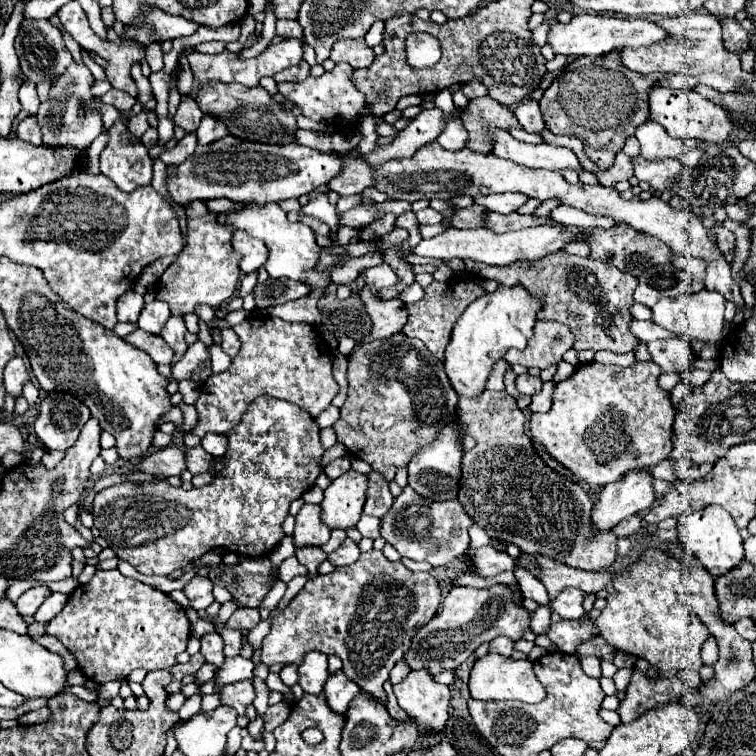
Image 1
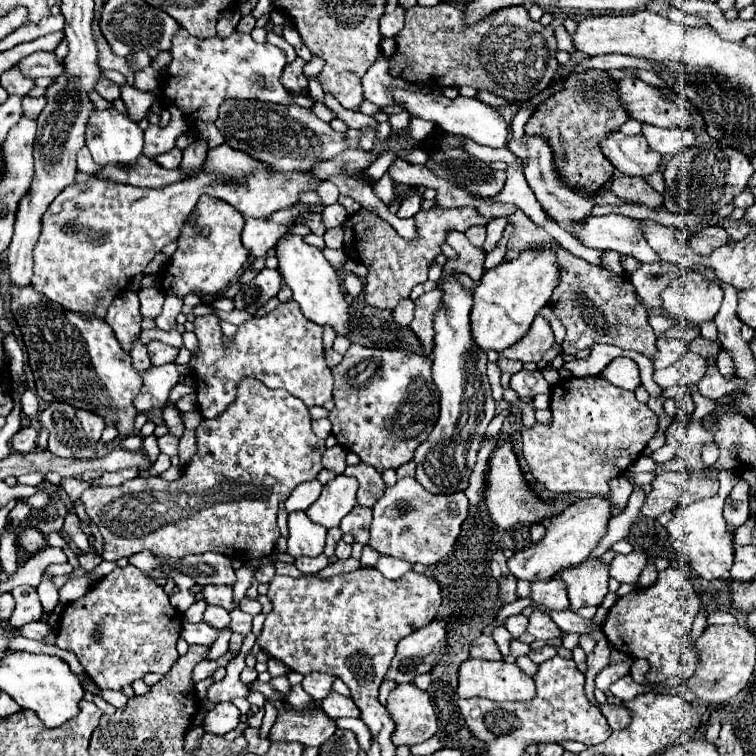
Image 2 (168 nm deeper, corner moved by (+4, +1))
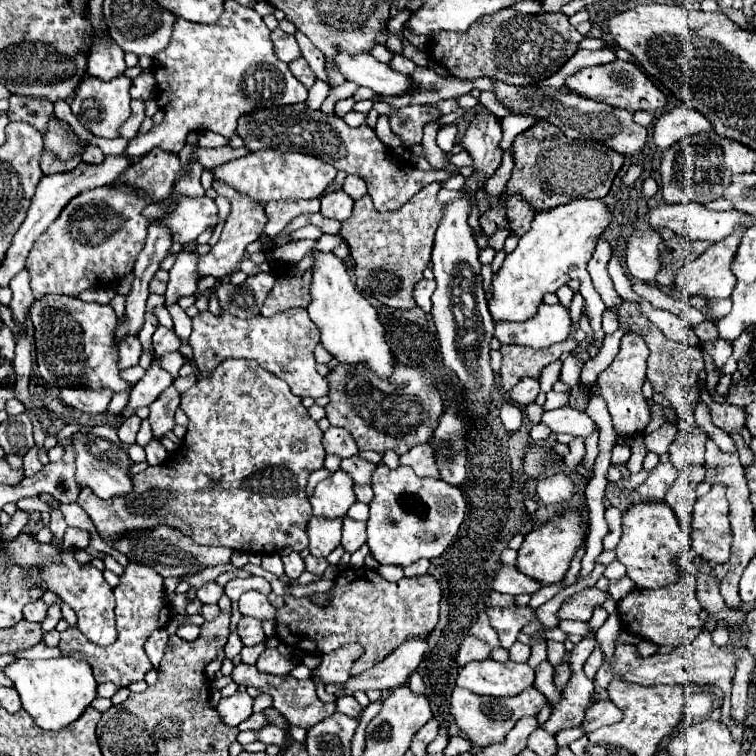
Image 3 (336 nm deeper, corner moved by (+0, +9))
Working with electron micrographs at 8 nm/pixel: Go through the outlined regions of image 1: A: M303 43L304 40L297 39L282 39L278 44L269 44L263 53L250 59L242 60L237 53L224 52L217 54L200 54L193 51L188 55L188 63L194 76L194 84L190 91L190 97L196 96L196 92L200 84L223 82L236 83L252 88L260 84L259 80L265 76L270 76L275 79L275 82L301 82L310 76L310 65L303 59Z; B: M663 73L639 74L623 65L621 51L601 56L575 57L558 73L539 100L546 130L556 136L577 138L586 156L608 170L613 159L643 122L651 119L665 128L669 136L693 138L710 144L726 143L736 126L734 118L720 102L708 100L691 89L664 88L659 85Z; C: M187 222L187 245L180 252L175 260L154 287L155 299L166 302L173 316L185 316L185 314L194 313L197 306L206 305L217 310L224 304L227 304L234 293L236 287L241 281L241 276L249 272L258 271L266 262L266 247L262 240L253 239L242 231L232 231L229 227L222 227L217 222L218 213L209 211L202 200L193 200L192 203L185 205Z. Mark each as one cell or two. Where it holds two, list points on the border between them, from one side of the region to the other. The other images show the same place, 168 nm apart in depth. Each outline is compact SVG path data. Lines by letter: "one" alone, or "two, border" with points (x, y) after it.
A: two, border (303, 60), (281, 69), (273, 76)
B: two, border (658, 85), (655, 85), (648, 92), (650, 118)
C: two, border (233, 231), (229, 243), (239, 257), (238, 268), (243, 274)

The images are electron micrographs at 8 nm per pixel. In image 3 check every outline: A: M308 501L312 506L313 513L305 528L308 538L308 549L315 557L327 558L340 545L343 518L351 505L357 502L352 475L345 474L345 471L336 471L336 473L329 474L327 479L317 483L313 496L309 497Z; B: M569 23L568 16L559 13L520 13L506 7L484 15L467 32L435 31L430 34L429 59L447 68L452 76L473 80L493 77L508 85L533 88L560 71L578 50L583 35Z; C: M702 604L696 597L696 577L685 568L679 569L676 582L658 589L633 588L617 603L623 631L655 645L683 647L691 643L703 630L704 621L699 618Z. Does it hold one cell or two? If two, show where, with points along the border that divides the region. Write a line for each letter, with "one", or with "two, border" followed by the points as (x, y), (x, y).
A: two, border (313, 516), (338, 516), (342, 518)
B: one
C: one

